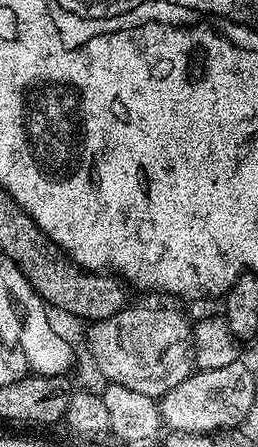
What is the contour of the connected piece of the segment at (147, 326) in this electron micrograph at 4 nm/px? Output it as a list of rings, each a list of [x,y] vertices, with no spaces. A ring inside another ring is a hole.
[[[128,307],[88,329],[87,349],[104,382],[162,399],[193,372],[193,325],[175,309]]]

